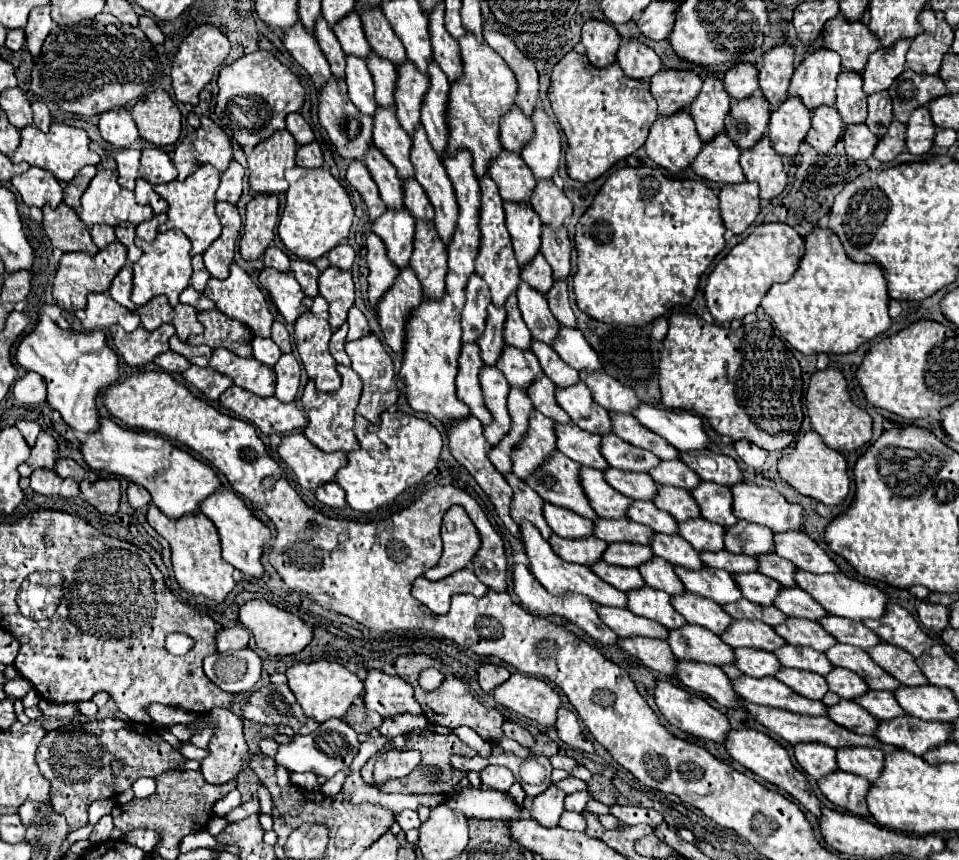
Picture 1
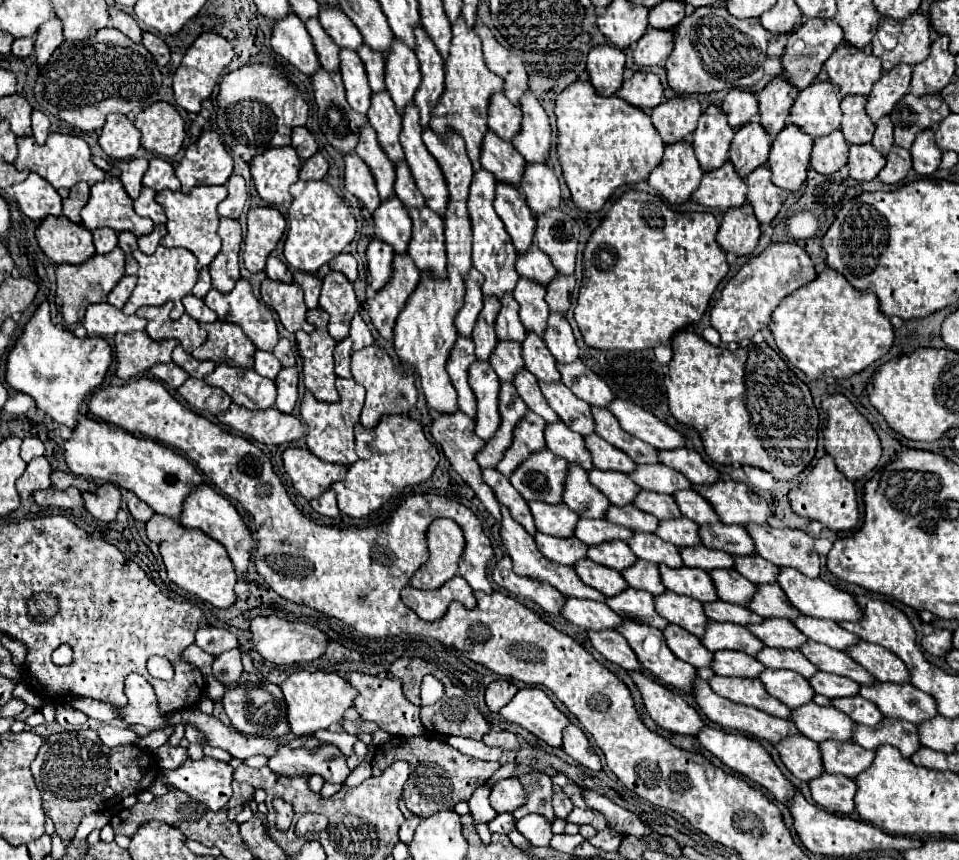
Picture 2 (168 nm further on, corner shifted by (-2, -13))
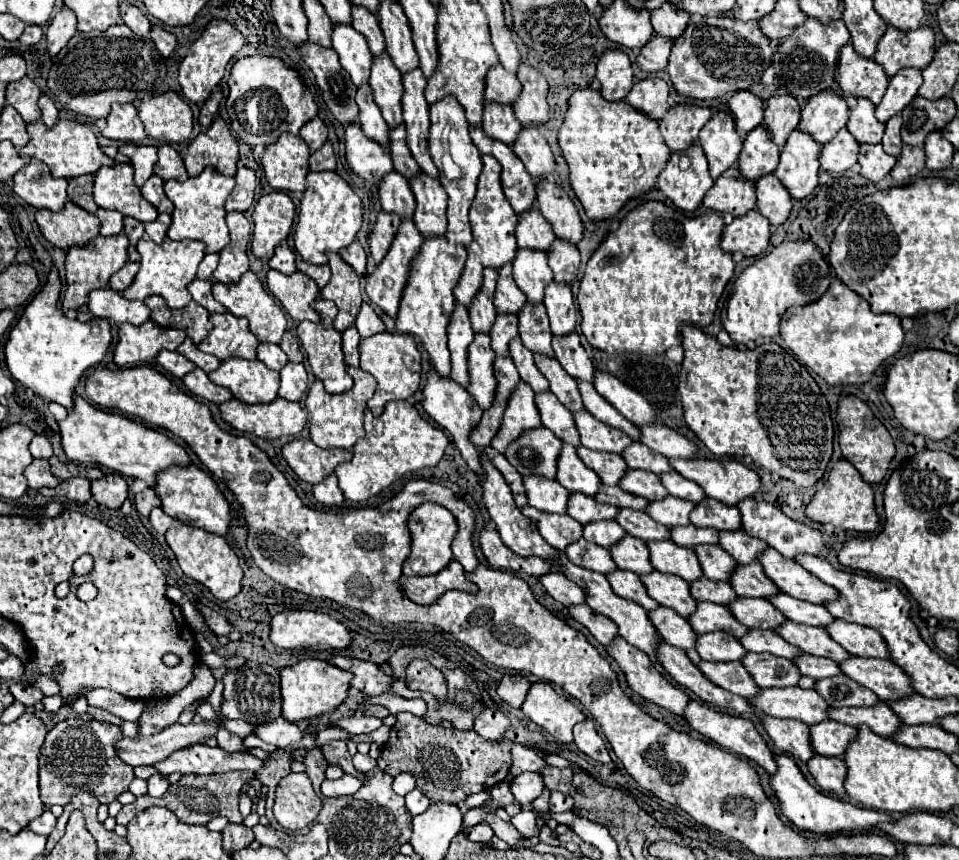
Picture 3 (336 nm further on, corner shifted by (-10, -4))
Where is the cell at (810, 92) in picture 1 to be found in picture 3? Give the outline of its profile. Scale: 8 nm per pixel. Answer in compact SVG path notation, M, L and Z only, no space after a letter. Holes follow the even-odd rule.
M831 90L813 96L801 110L799 130L813 136L815 142L827 144L835 134L847 126L849 106Z

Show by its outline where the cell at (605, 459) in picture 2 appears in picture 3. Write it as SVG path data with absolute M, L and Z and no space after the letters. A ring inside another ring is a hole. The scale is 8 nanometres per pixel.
M587 410L575 412L573 416L575 416L575 426L581 434L581 444L591 450L621 454L631 444L629 436L625 432L599 422Z

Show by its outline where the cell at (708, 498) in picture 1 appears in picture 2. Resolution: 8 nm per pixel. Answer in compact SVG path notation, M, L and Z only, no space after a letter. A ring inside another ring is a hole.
M687 489L687 491L677 491L675 501L681 509L681 513L685 517L689 517L691 521L695 521L697 525L705 525L705 523L717 523L719 517L713 509L713 505L709 505L709 501L705 501L705 497L701 497L697 491Z

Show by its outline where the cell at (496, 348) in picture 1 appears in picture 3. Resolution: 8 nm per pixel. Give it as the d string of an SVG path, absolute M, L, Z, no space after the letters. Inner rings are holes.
M485 268L483 270L483 284L481 284L477 296L469 304L469 320L471 320L475 332L489 334L489 330L493 326L493 320L497 316L497 310L493 306L495 284L497 284L497 270Z

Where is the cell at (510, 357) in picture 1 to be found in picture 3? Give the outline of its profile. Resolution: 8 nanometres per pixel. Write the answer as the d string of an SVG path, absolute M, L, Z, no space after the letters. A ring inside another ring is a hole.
M497 314L497 320L495 320L489 336L491 336L491 348L497 354L507 356L509 342L513 338L517 338L517 314Z

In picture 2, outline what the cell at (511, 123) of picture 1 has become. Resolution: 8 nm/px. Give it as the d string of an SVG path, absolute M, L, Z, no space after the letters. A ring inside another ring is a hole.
M497 93L489 105L489 129L505 141L513 141L521 129L523 113L519 107L511 105L503 93Z

